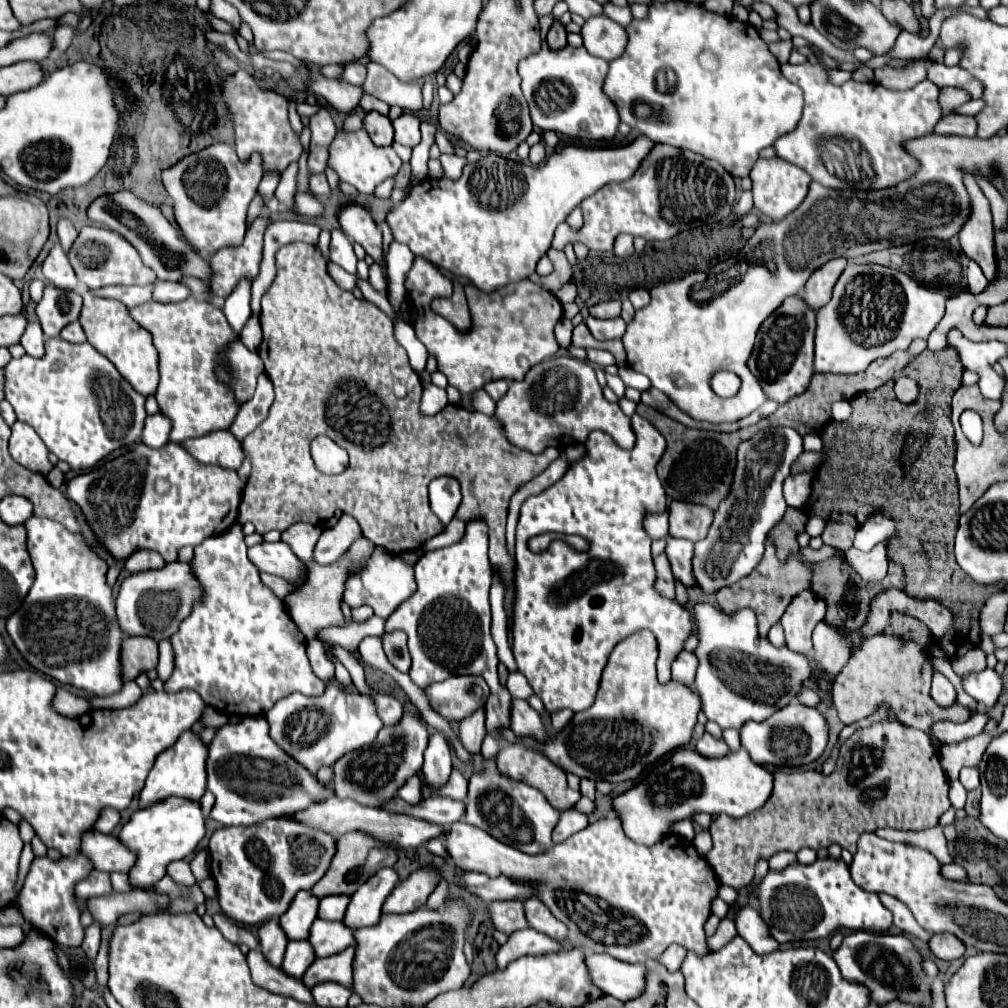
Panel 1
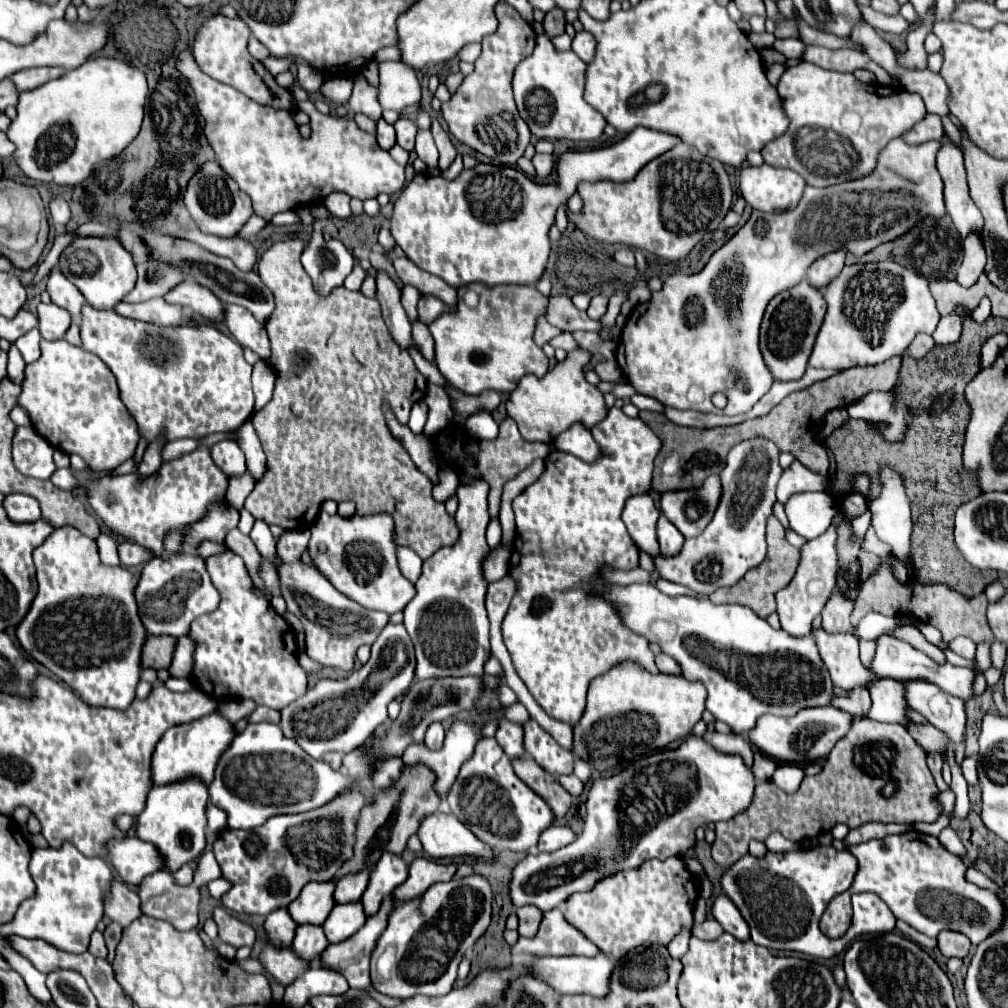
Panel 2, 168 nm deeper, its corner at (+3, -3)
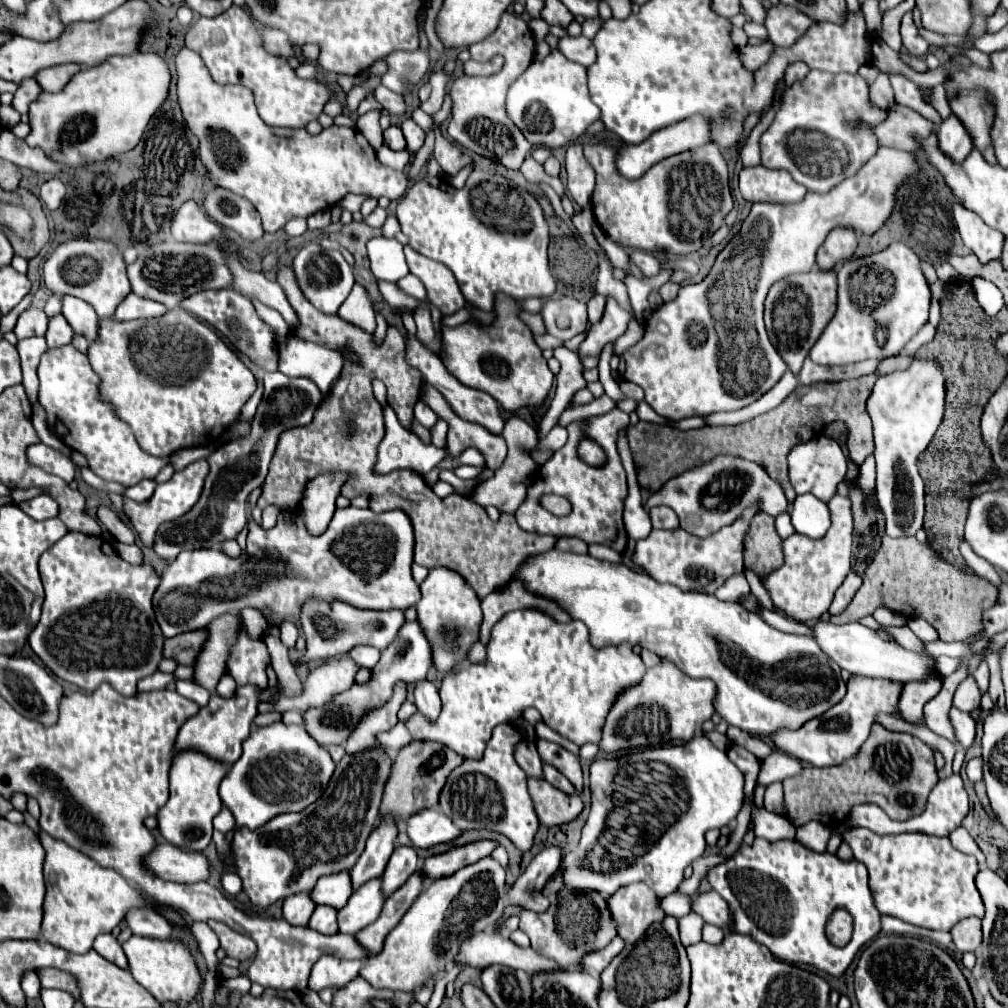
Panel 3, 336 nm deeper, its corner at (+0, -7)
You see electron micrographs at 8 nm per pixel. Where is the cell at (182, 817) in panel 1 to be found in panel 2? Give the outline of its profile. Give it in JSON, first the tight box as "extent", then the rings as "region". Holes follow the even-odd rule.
{"extent":[138,777,208,871],"region":[[[186,777],[186,781],[174,781],[168,785],[154,785],[148,793],[146,809],[138,815],[138,837],[144,841],[154,843],[160,853],[166,857],[166,869],[174,871],[180,869],[184,863],[190,863],[192,859],[200,857],[200,853],[206,847],[206,805],[208,805],[208,785],[200,777]]]}

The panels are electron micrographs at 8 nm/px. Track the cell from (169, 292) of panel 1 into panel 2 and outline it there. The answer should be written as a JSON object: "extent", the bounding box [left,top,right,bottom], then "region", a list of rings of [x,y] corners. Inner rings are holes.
{"extent":[166,279,224,321],"region":[[[186,279],[184,283],[176,285],[166,297],[168,303],[174,305],[182,305],[182,307],[190,307],[192,313],[206,317],[210,321],[224,321],[224,303],[206,287],[202,287],[200,283]]]}

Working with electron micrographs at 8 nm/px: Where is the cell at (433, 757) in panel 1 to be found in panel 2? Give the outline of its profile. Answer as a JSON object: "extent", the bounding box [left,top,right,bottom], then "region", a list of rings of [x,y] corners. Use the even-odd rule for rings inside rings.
{"extent":[426,721,446,749],"region":[[[438,721],[430,723],[430,727],[426,731],[426,745],[430,745],[430,749],[440,749],[440,745],[444,741],[444,733],[446,731],[444,731],[442,723],[438,723]]]}

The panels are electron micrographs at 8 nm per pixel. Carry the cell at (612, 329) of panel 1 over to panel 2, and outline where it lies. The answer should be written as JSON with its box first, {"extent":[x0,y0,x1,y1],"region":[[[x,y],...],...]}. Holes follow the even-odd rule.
{"extent":[546,295,600,331],"region":[[[552,295],[548,299],[548,307],[546,307],[546,319],[550,325],[562,329],[562,331],[576,331],[576,329],[584,329],[584,331],[598,331],[600,323],[592,321],[586,311],[580,311],[574,307],[572,297],[568,295]]]}

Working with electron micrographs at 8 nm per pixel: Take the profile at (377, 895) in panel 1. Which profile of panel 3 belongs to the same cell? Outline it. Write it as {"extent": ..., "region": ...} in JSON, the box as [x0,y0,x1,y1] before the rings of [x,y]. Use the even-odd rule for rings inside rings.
{"extent":[381,847,417,897],"region":[[[397,847],[381,877],[383,895],[389,897],[393,891],[397,891],[413,875],[413,871],[417,871],[417,855],[413,847]]]}

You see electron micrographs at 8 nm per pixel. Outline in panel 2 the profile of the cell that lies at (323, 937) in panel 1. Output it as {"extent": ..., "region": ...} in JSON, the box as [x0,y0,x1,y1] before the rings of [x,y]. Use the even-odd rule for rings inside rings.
{"extent":[324,901,366,943],"region":[[[362,901],[340,903],[332,909],[330,917],[324,921],[326,937],[330,943],[340,943],[352,937],[364,923],[366,923],[366,913]]]}

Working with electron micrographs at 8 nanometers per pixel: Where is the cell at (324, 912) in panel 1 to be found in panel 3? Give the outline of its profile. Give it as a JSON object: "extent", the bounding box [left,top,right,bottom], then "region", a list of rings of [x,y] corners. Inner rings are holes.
{"extent":[349,819,397,891],"region":[[[381,819],[381,825],[369,835],[367,847],[359,857],[357,865],[349,869],[353,891],[359,889],[365,881],[377,879],[383,875],[383,869],[393,853],[393,839],[397,837],[397,823],[393,819]]]}

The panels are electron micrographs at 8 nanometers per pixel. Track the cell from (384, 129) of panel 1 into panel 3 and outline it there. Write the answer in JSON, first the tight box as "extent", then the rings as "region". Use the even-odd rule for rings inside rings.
{"extent":[383,125,405,151],"region":[[[391,125],[389,129],[383,131],[383,143],[385,143],[389,149],[393,149],[393,151],[405,149],[405,137],[403,137],[401,129],[395,127],[395,125]]]}

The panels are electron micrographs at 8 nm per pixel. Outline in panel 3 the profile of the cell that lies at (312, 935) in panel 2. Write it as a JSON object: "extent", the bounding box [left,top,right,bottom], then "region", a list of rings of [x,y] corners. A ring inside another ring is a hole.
{"extent":[309,907,337,933],"region":[[[315,907],[309,929],[317,929],[317,933],[337,933],[337,911],[333,907]]]}

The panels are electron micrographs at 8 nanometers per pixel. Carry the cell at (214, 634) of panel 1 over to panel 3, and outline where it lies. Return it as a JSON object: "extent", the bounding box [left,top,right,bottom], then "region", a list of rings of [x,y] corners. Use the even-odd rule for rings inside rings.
{"extent":[225,625,271,689],"region":[[[241,625],[237,631],[237,641],[229,647],[229,657],[225,663],[225,673],[241,685],[255,685],[259,689],[269,687],[267,667],[271,665],[271,655],[263,639],[253,639]]]}

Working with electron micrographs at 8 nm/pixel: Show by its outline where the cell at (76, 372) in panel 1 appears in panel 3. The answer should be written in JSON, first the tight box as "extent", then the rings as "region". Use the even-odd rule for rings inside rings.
{"extent":[37,345,215,487],"region":[[[73,345],[47,349],[41,355],[37,375],[39,375],[39,403],[47,413],[49,431],[57,439],[61,439],[69,449],[83,453],[91,471],[105,481],[117,481],[123,483],[125,487],[131,487],[143,479],[155,479],[161,467],[167,464],[172,464],[175,471],[181,471],[190,461],[207,459],[215,450],[214,445],[208,445],[205,456],[205,447],[187,447],[173,453],[167,459],[149,457],[137,445],[129,425],[125,425],[117,417],[113,405],[101,399],[97,373],[91,369],[87,355],[73,349]]]}

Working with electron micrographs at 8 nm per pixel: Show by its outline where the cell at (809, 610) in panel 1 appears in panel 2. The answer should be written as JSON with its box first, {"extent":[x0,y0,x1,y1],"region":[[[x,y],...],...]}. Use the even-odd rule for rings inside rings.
{"extent":[776,525,838,637],"region":[[[830,525],[828,531],[812,541],[806,541],[800,549],[800,563],[792,577],[792,581],[776,593],[778,617],[780,625],[786,633],[794,637],[804,637],[812,629],[812,621],[824,609],[830,593],[836,587],[836,573],[838,573],[838,553],[836,553],[836,525]]]}

